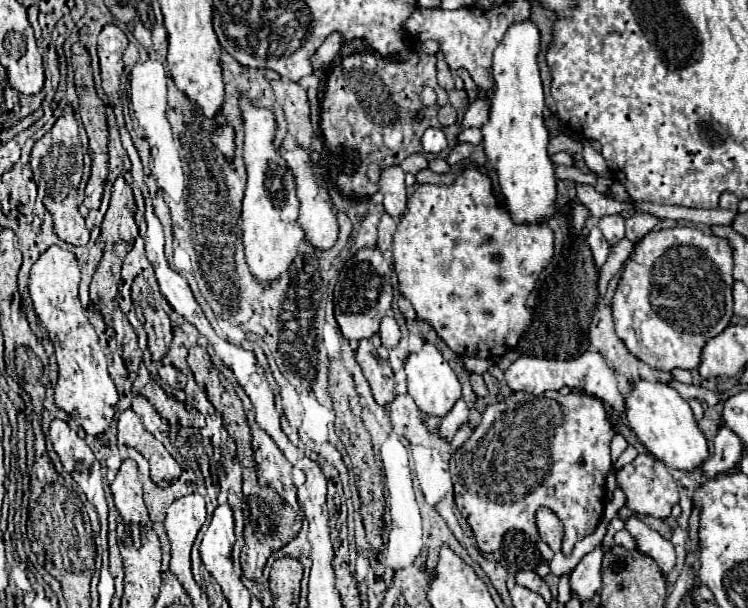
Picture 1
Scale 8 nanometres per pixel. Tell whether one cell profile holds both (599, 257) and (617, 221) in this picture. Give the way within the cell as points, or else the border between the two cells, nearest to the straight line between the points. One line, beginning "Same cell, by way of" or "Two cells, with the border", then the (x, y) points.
Two cells, with the border (596, 224), (598, 228), (603, 232), (603, 235), (605, 236), (605, 239), (607, 239), (607, 241), (609, 242), (609, 245), (612, 246)

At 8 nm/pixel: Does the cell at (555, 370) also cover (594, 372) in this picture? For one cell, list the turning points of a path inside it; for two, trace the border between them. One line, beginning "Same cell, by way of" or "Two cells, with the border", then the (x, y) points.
Same cell, by way of (594, 364)

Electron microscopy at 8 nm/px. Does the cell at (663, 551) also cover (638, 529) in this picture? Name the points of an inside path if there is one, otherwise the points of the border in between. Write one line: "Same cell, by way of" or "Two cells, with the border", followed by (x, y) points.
Same cell, by way of (650, 540)

